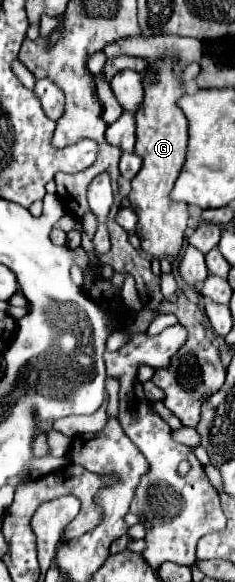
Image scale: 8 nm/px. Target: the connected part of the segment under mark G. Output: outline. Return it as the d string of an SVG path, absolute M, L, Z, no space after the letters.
M173 54L159 56L157 60L153 60L151 68L147 68L141 74L145 98L135 112L137 118L135 152L143 158L143 168L139 170L139 176L131 180L129 200L139 216L137 236L141 238L141 248L153 258L179 254L183 246L187 218L189 218L187 204L173 202L169 198L187 156L187 118L177 106L177 100L185 96L185 84L181 76L175 74L173 70L177 62L179 58Z

